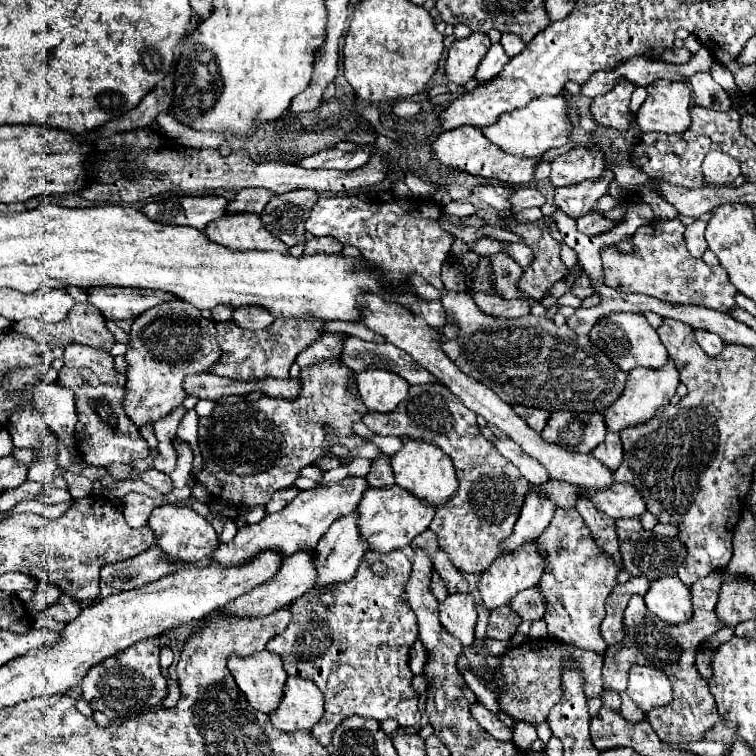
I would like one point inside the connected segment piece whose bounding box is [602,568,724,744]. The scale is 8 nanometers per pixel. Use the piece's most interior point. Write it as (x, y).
(688, 718)

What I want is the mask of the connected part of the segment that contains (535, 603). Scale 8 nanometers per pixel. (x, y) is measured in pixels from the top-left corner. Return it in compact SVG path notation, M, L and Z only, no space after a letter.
M526 588L522 592L518 592L516 598L512 598L510 608L522 618L522 620L540 620L544 618L544 598L540 596L540 590L534 588Z

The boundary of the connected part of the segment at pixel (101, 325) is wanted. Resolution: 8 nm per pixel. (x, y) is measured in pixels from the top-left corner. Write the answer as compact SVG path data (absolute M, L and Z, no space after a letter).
M76 302L72 306L72 312L66 316L66 320L62 322L56 322L56 324L48 324L48 322L40 322L40 320L20 320L12 326L12 330L20 332L20 334L26 334L30 338L34 338L36 342L44 342L44 344L50 344L52 348L56 346L66 346L70 342L78 342L78 344L86 344L86 346L94 346L94 348L106 348L110 350L112 344L116 342L114 336L108 332L106 328L106 318L102 316L102 312L98 308L94 308L92 304L88 302Z

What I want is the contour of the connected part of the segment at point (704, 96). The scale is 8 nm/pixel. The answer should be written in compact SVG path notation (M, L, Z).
M700 72L690 78L694 90L694 104L702 108L712 108L716 112L728 112L732 108L732 100L726 90L714 82L710 72Z

